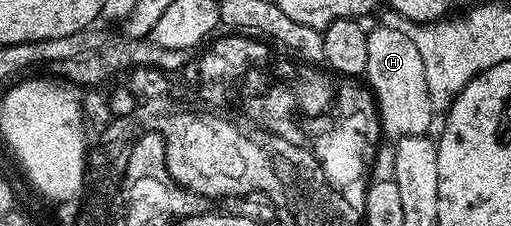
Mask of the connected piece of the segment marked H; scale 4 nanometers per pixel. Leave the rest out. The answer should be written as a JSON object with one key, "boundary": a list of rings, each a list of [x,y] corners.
{"boundary":[[[377,24],[376,30],[368,33],[368,71],[366,74],[367,84],[370,86],[376,104],[380,110],[380,123],[385,134],[392,139],[402,137],[422,137],[429,132],[434,114],[430,107],[430,95],[426,91],[426,75],[422,71],[421,56],[406,36],[399,31],[390,30],[389,27]]]}

